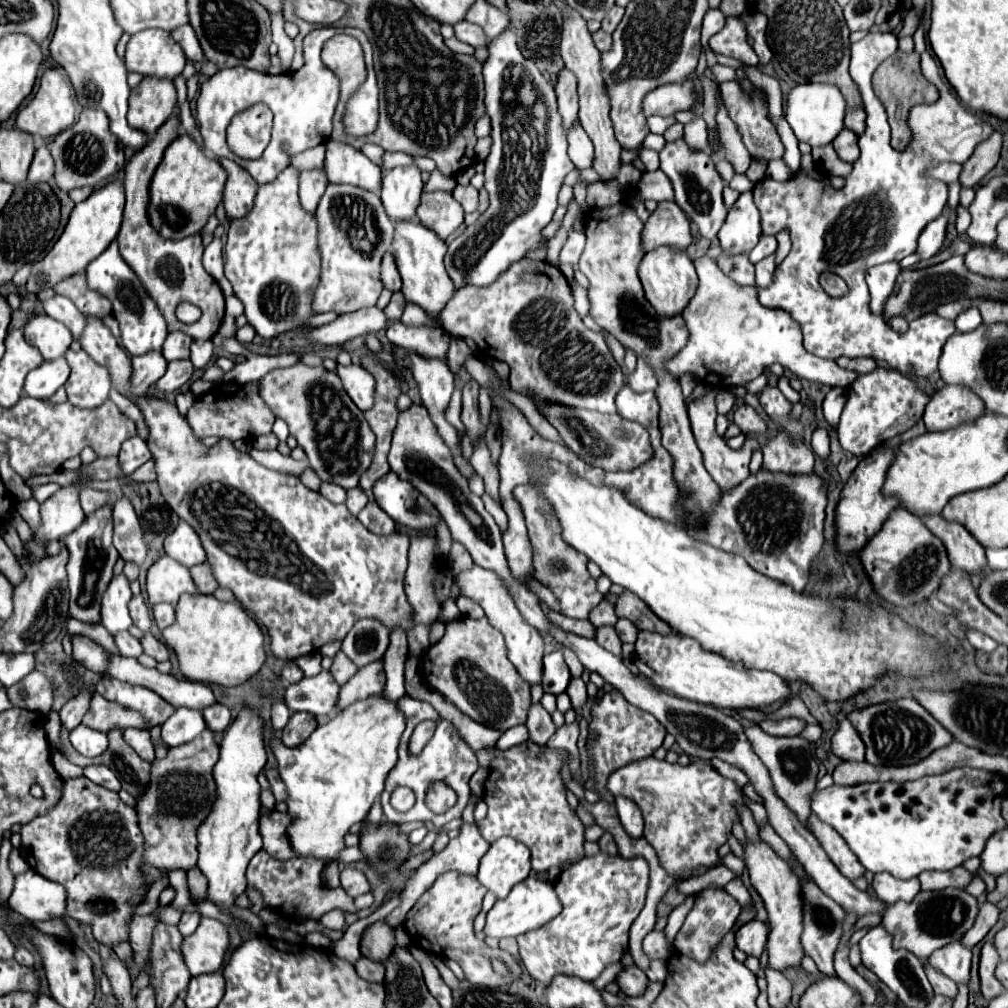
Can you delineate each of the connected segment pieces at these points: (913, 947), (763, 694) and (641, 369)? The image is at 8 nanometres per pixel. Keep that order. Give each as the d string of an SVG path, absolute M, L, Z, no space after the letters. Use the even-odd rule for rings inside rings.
M942 889L942 891L920 891L912 903L894 903L888 905L886 915L882 919L882 927L892 935L896 949L906 949L914 953L920 961L924 961L932 951L946 947L964 937L964 933L974 925L978 917L980 905L976 897L958 889Z
M640 631L638 641L636 641L634 665L638 667L640 675L646 677L658 689L668 691L668 693L678 695L678 697L688 699L688 701L714 705L718 709L758 709L758 707L764 707L764 705L770 705L770 703L778 701L780 697L788 697L788 693L790 693L788 683L782 677L778 677L770 671L750 669L744 663L726 659L724 655L704 651L694 639L688 639L688 637L682 637L682 635L662 635L662 633L652 633L652 631Z
M638 357L638 365L636 365L636 369L630 373L628 385L630 385L634 391L638 391L638 393L656 391L656 387L658 387L658 377L654 375L654 369L650 367L650 363L646 363L646 357Z

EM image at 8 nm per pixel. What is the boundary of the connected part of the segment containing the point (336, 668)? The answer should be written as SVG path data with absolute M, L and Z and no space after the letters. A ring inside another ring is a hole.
M340 651L340 653L334 657L334 663L332 663L332 667L330 667L330 673L332 673L332 677L336 679L338 685L344 685L358 669L360 669L360 667L358 667L354 661L350 661L350 659Z

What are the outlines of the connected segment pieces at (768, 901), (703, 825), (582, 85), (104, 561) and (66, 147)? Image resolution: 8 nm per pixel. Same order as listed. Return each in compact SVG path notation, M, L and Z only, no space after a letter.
M750 841L744 843L744 863L750 871L750 881L758 895L762 897L768 921L770 921L770 935L768 935L768 967L780 971L790 965L800 965L804 949L800 945L802 933L802 899L800 899L800 883L796 875L792 875L790 865L766 843L766 841Z
M646 757L640 761L634 761L626 767L620 767L618 771L614 771L608 777L606 789L612 795L624 795L630 797L632 801L638 803L642 815L644 815L644 837L646 841L656 849L660 865L676 877L676 881L688 879L690 871L694 867L714 867L720 865L720 857L718 857L718 847L722 843L726 843L726 837L732 829L732 823L738 819L738 813L734 809L734 803L742 801L736 785L732 779L726 779L722 775L718 775L714 771L714 767L706 761L690 761L690 765L678 765L678 763L666 763L666 761L658 761L654 757Z
M570 9L570 19L564 19L564 31L562 31L562 59L564 65L576 75L578 79L578 95L580 95L580 111L578 119L582 129L588 133L590 141L594 143L594 169L602 175L604 181L612 181L620 167L620 149L618 141L614 139L614 129L610 123L610 97L606 95L606 85L602 83L602 63L600 63L600 51L592 43L592 35L586 29L586 21Z
M108 505L86 517L82 527L64 537L64 545L70 551L68 561L68 589L70 589L70 617L82 623L100 623L102 595L112 579L112 569L118 559L118 551L112 545L112 511Z
M84 109L80 119L72 127L54 137L54 141L50 143L50 151L56 163L54 181L58 189L66 193L80 187L100 187L126 163L122 145L108 129L108 115L100 109Z

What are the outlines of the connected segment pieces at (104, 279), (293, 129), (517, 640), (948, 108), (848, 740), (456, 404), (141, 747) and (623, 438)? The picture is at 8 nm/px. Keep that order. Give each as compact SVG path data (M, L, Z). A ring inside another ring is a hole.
M112 241L110 247L86 267L86 277L88 277L88 287L92 287L94 291L100 291L102 295L106 295L112 301L114 317L118 319L120 331L122 331L122 345L132 357L144 355L148 351L162 351L162 343L166 341L166 335L168 335L164 317L160 315L158 307L144 291L144 287L138 281L138 277L134 275L134 271L120 257L116 241Z
M308 53L308 61L302 69L294 73L282 73L282 75L270 75L260 73L244 67L234 69L220 69L210 79L206 79L200 87L198 97L198 127L204 139L206 153L212 153L216 159L232 159L240 167L244 167L258 185L270 183L276 179L276 175L290 165L290 159L310 147L316 147L320 143L326 143L332 131L332 115L338 103L338 77L322 63L320 53ZM254 103L266 103L272 109L296 109L296 119L286 113L278 113L280 121L278 127L282 127L282 141L278 141L278 147L270 147L264 151L264 155L256 161L246 161L236 157L228 145L226 145L226 127L232 115L240 113L242 109L248 109ZM288 143L292 149L284 149L282 145Z
M474 565L472 569L462 571L456 577L456 585L460 589L460 595L476 601L486 611L486 617L490 619L490 623L494 623L494 627L502 631L502 635L506 639L506 649L508 649L510 661L514 663L514 667L520 673L520 677L524 681L528 681L530 685L540 685L542 683L542 671L544 671L544 665L542 665L542 657L544 657L542 637L534 627L530 627L522 619L520 611L514 605L514 599L510 599L510 593L502 585L500 577L494 571L488 571L488 569L482 569L482 567Z
M868 33L864 39L858 43L852 43L852 59L850 59L850 77L860 89L864 109L868 115L868 127L860 135L860 157L852 163L852 173L846 177L846 185L842 189L834 189L832 185L820 183L810 177L798 177L794 175L792 179L778 183L774 179L764 179L754 185L754 203L762 215L762 233L764 235L776 235L780 229L790 231L792 239L792 249L788 257L776 267L774 279L768 287L758 287L758 299L764 307L778 307L784 309L792 315L792 319L800 325L802 335L804 335L804 347L808 353L822 357L822 359L838 359L838 357L872 357L878 363L884 363L884 367L890 367L894 371L900 371L902 375L908 377L932 377L932 373L938 371L938 359L942 353L942 347L946 339L956 331L954 321L944 319L936 313L922 315L922 319L914 319L914 329L908 329L906 333L896 333L892 331L882 317L876 317L868 309L870 293L866 287L866 269L886 263L886 261L900 261L906 255L916 251L916 239L922 233L922 229L938 219L942 215L942 209L948 201L948 187L946 183L940 181L926 181L922 179L922 171L934 163L934 161L966 161L974 147L986 139L986 135L992 133L992 127L982 121L972 109L966 109L958 95L952 91L950 85L940 75L940 65L938 61L926 51L922 53L922 73L924 77L936 85L940 97L932 105L916 105L910 111L910 129L914 133L914 139L910 147L900 153L890 147L890 127L886 121L886 111L878 97L872 91L872 73L876 67L886 61L890 55L894 55L898 49L898 39L894 33ZM822 273L836 273L840 275L846 285L848 293L844 297L830 297L818 283Z
M848 719L840 721L832 737L832 753L844 761L864 761L864 743Z
M454 391L452 399L450 399L448 407L446 407L446 421L448 421L450 425L454 425L454 427L456 427L458 437L460 437L458 447L462 447L462 435L464 435L464 427L462 427L462 421L460 421L460 391Z
M127 728L123 732L123 737L126 743L128 743L143 760L152 762L156 758L150 732L136 728Z
M526 393L526 397L536 405L536 409L544 415L544 419L556 427L560 433L560 439L576 451L578 457L586 459L586 463L600 467L604 471L630 471L646 463L646 459L652 457L652 445L648 439L648 431L628 419L622 419L616 415L602 415L598 411L586 411L578 407L566 407L558 403L546 403L544 399L538 399L534 393Z

